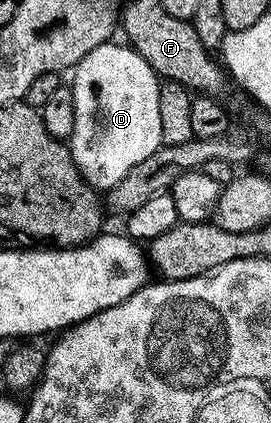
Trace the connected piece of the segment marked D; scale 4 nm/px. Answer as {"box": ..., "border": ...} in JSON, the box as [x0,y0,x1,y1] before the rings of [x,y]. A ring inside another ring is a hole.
{"box":[69,42,163,191],"border":[[[108,42],[91,52],[76,66],[72,84],[76,104],[76,127],[69,142],[78,169],[97,191],[109,191],[135,167],[151,158],[163,146],[161,135],[161,79],[130,46]]]}

